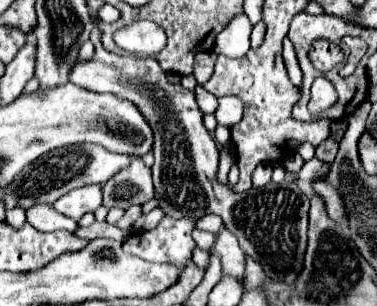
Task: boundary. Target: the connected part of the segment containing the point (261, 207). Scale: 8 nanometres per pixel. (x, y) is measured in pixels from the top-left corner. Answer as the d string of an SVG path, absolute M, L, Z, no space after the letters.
M94 28L90 40L96 50L94 58L88 62L76 62L68 80L86 90L108 92L138 106L154 132L152 174L160 208L172 218L202 218L210 212L218 214L224 226L238 238L240 248L262 266L270 280L294 284L304 268L310 208L310 200L298 184L270 182L264 188L250 188L248 192L238 194L230 186L218 182L218 148L212 134L202 124L202 112L198 110L194 92L168 82L166 72L152 56L116 56L104 50L98 28Z

